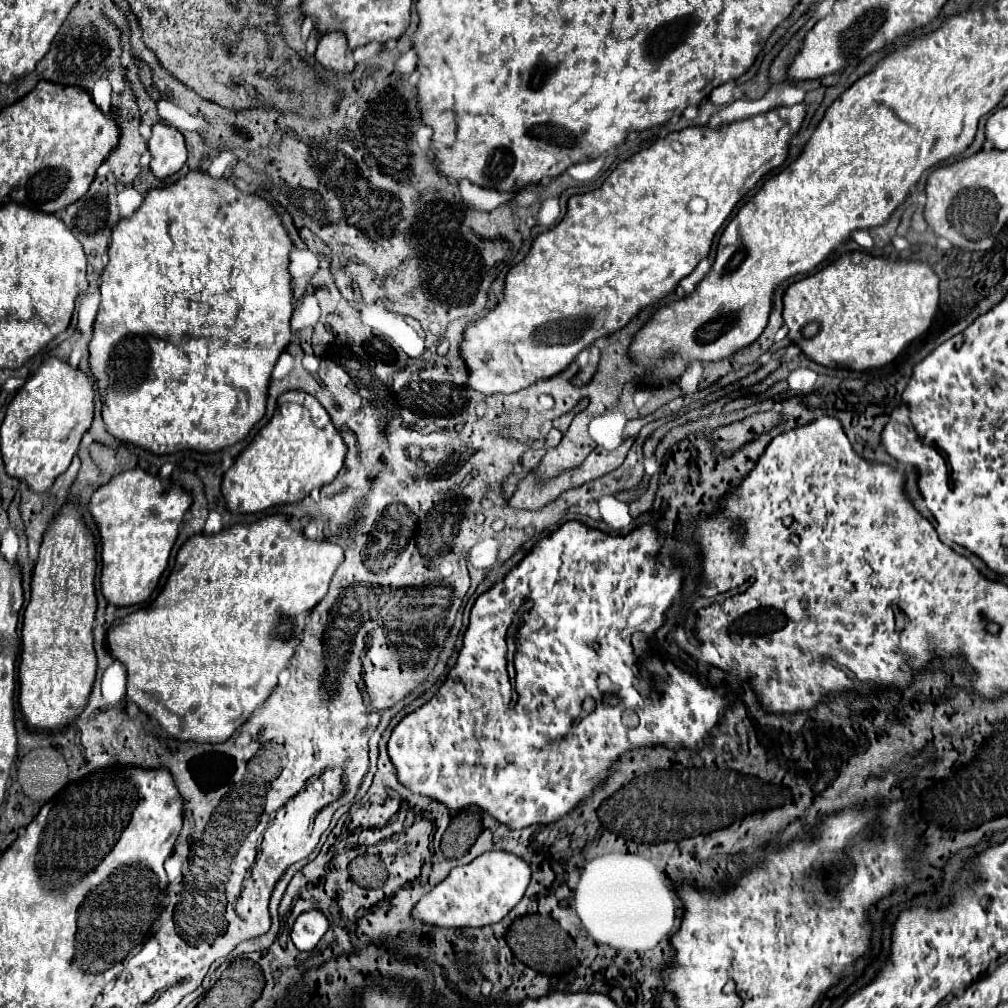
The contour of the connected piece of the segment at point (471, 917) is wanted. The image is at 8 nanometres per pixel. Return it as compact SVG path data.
M489 850L473 862L455 866L451 874L425 894L413 908L411 916L419 922L441 928L487 926L505 918L523 898L531 880L531 866L521 856L503 850Z

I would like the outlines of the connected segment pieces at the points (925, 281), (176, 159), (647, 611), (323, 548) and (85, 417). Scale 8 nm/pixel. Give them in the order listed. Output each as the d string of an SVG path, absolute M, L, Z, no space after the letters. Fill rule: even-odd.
M851 252L827 268L793 282L783 296L789 338L807 358L827 368L869 370L893 362L933 322L939 306L939 278L925 262L885 260Z
M163 122L153 126L153 134L149 138L149 152L149 168L159 180L167 180L175 172L179 172L187 160L183 134L177 128L171 128Z
M565 522L557 532L539 540L501 584L475 600L463 648L445 684L437 690L431 702L413 714L407 714L395 726L387 748L391 762L397 768L399 782L411 792L439 800L447 808L461 810L475 804L509 828L525 828L531 824L555 822L571 812L595 784L607 778L607 770L619 760L619 756L637 746L659 742L667 746L701 748L703 740L711 736L711 728L719 722L723 710L733 702L733 698L727 698L725 690L707 688L697 676L693 678L681 670L675 688L667 684L667 688L657 690L657 696L651 692L641 694L637 690L641 658L633 650L631 636L635 632L655 632L663 626L665 610L681 592L681 568L663 564L661 576L657 576L657 552L661 544L663 536L651 524L621 536L587 528L581 522ZM523 600L531 604L523 614L515 652L515 670L523 670L523 688L519 688L521 694L515 712L507 716L511 682L507 676L505 636L517 620ZM601 676L609 680L607 694L615 692L625 708L611 708L601 702ZM625 710L637 716L633 726L625 722Z
M283 514L265 516L253 524L247 524L247 526L237 524L229 530L219 532L217 536L205 536L205 534L191 536L179 548L179 552L175 556L175 566L167 578L167 584L161 590L161 594L153 600L153 604L133 612L125 618L115 620L113 626L107 630L109 654L115 660L119 660L127 670L127 702L137 704L147 716L157 720L157 724L169 736L173 736L177 740L183 740L183 742L187 742L187 740L193 740L193 742L225 742L253 714L253 710L265 702L265 698L277 686L279 672L287 668L289 658L293 656L293 652L301 640L301 634L305 628L305 618L321 602L321 598L327 594L331 576L341 562L343 562L343 550L337 544L307 540L303 536L303 530L291 528L289 518Z
M49 358L33 378L15 394L1 424L1 456L11 478L27 482L33 492L47 492L55 478L67 470L83 434L93 420L93 378L69 366L67 360Z

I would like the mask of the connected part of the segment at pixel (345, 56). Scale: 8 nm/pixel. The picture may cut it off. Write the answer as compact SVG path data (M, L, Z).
M343 32L325 34L319 40L315 58L323 68L333 70L335 74L351 74L355 68L353 52L347 48L347 38Z

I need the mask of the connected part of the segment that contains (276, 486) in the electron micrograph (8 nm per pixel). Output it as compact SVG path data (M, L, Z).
M289 390L279 396L275 416L225 472L221 492L233 514L255 514L271 506L301 502L313 488L331 484L343 468L347 446L331 424L327 410L307 392Z

